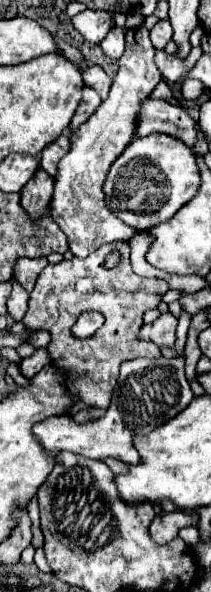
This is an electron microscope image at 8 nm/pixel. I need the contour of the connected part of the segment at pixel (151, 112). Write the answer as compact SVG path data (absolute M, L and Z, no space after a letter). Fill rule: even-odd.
M147 98L141 102L141 110L135 124L135 138L143 138L153 132L163 132L173 138L179 138L189 148L195 144L195 120L187 114L187 110L173 106L165 100Z

